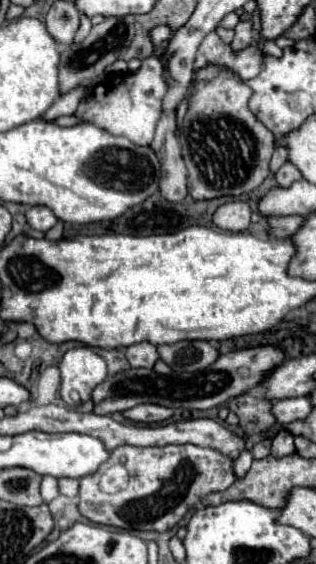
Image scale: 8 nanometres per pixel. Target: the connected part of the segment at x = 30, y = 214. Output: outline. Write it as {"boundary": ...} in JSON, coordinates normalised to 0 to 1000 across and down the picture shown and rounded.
{"boundary":[[[98,367],[79,378],[79,385],[85,385],[92,402],[98,406],[117,406],[117,410],[155,410],[180,395],[180,385],[149,367]]]}

